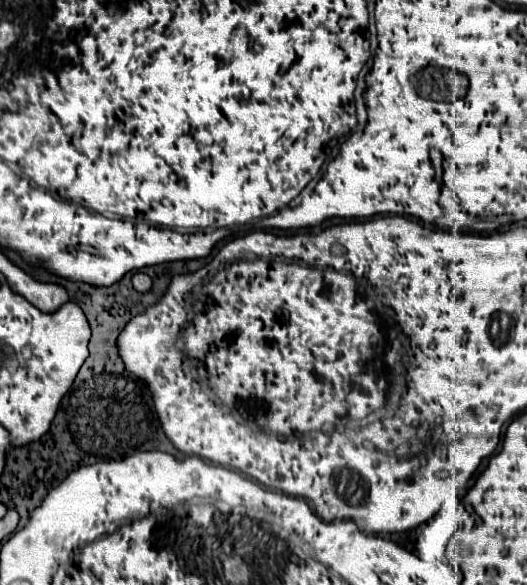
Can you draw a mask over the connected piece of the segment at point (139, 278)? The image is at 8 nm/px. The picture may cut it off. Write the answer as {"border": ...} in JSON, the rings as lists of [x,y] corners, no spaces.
{"border":[[[141,271],[133,273],[131,281],[133,281],[133,287],[135,287],[137,291],[147,291],[147,289],[151,287],[151,279],[149,279],[149,275],[147,275],[147,273],[141,273]]]}

